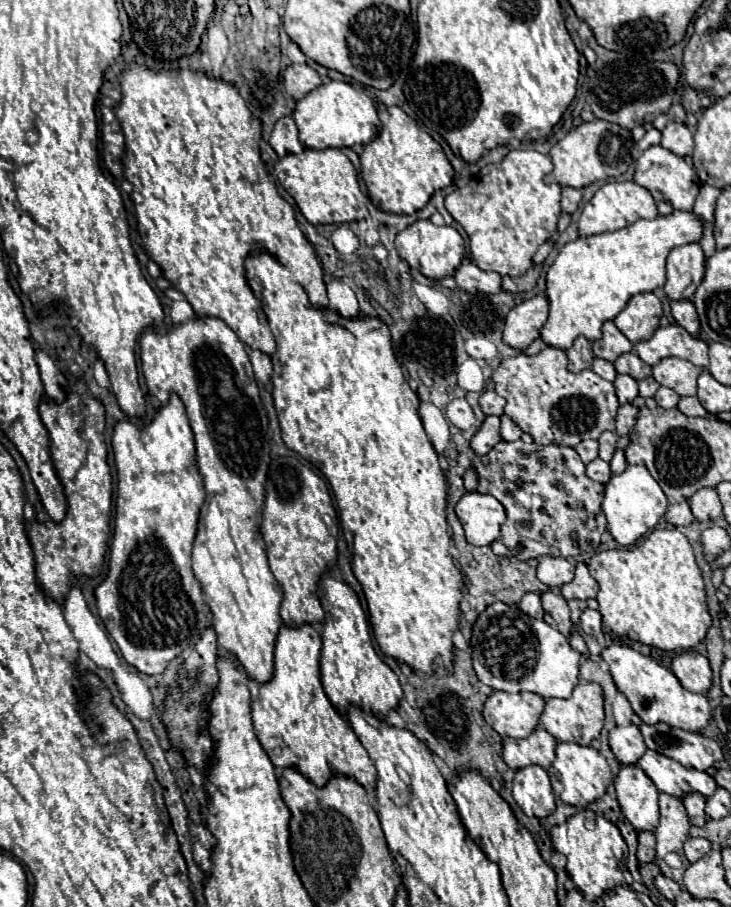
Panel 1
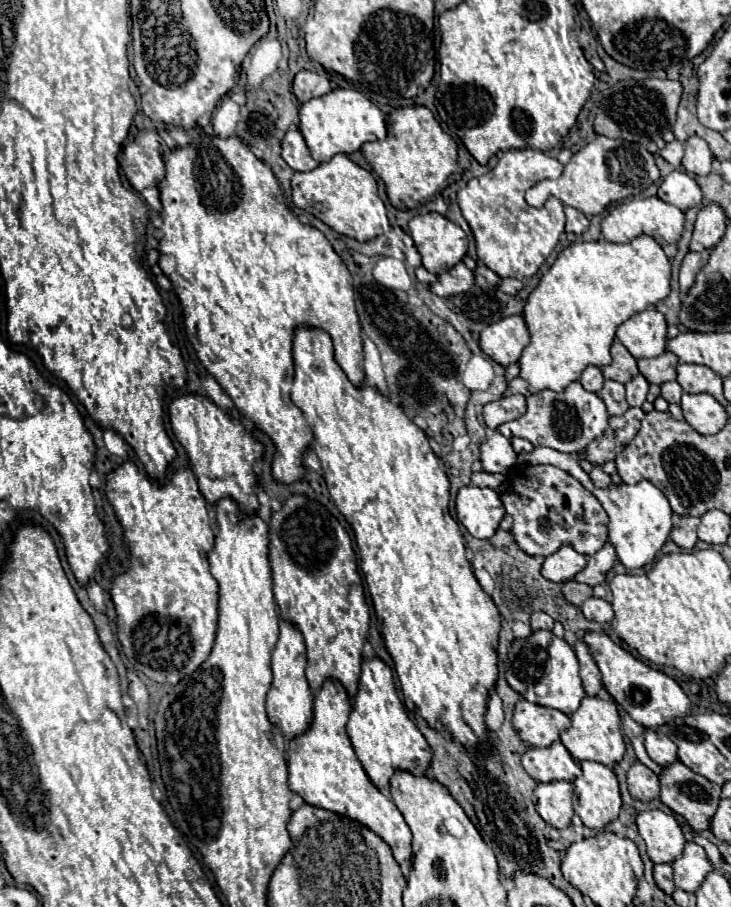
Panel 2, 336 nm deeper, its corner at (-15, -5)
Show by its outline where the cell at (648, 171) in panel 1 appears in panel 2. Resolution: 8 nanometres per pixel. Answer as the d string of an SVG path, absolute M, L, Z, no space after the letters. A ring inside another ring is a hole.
M682 171L670 173L658 187L658 197L680 211L686 211L694 205L702 203L702 191L698 183Z

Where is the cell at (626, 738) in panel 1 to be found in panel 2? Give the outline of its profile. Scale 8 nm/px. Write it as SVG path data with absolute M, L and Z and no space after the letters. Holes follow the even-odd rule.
M634 763L628 771L628 791L636 801L642 803L652 801L660 793L660 783L656 773L642 763Z

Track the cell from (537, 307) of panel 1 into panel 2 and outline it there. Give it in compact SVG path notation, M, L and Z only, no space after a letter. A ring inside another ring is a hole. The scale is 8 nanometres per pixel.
M520 315L500 319L480 333L480 349L502 367L516 363L528 345L528 327Z

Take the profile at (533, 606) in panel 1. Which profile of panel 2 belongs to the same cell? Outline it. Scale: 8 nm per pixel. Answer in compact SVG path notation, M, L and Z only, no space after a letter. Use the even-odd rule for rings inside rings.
M532 613L532 617L530 617L530 627L532 627L532 631L540 631L540 629L552 629L554 627L554 619L552 617L548 617L546 613Z

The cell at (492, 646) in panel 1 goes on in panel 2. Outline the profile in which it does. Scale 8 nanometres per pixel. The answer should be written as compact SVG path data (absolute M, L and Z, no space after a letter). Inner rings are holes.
M534 631L532 637L514 639L506 661L506 679L510 687L530 703L562 713L574 713L580 707L580 699L586 695L578 675L576 653L552 631Z

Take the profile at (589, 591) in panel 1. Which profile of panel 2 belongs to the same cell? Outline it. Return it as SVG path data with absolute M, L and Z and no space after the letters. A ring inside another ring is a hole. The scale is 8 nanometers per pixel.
M606 543L600 551L596 551L594 555L588 557L586 567L574 579L580 583L586 583L586 585L592 585L592 587L598 583L604 583L606 573L612 569L614 561L616 561L616 551L610 543Z

